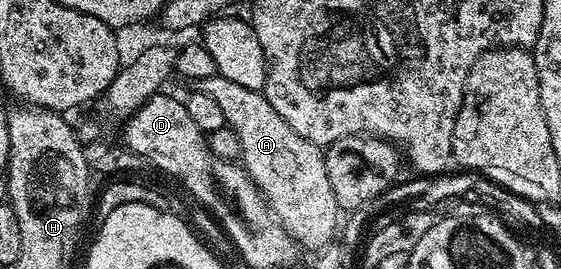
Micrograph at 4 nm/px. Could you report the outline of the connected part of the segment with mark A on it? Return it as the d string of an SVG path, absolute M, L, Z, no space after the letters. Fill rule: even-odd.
M214 75L192 84L216 100L226 123L237 134L241 144L241 165L257 184L267 206L281 226L292 235L301 249L317 252L331 245L338 234L340 207L328 181L326 156L323 147L312 144L298 132L270 104L259 90L244 88L227 77Z

